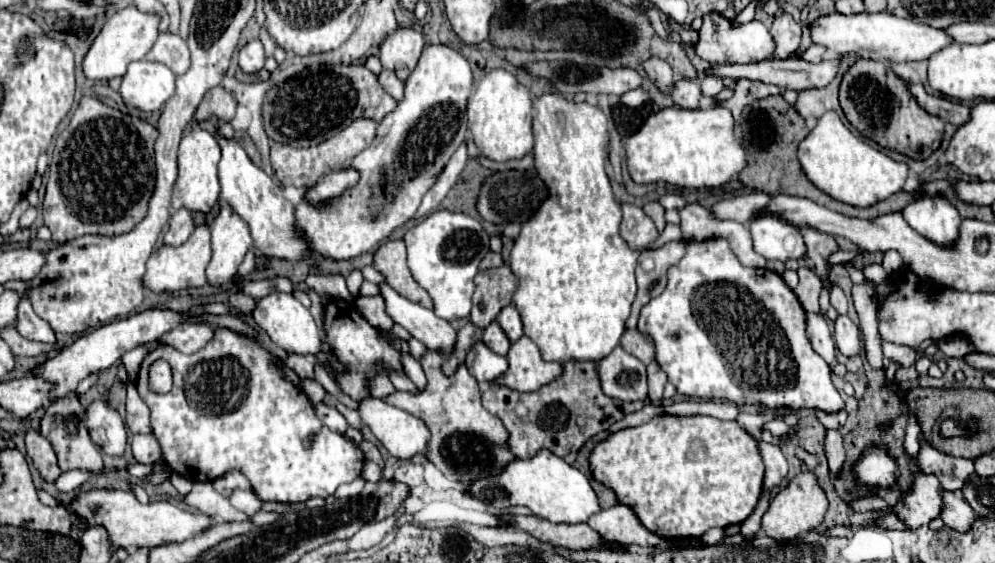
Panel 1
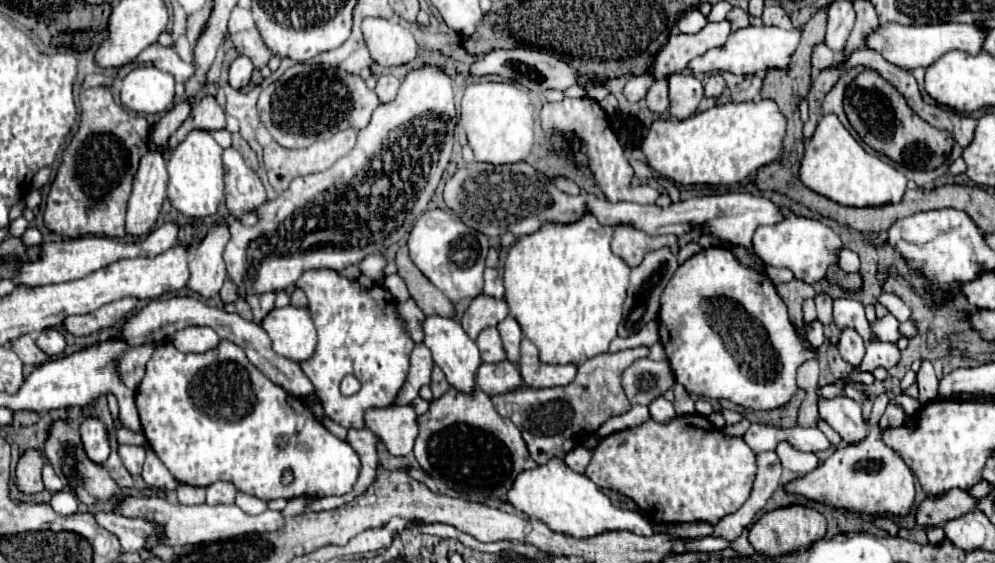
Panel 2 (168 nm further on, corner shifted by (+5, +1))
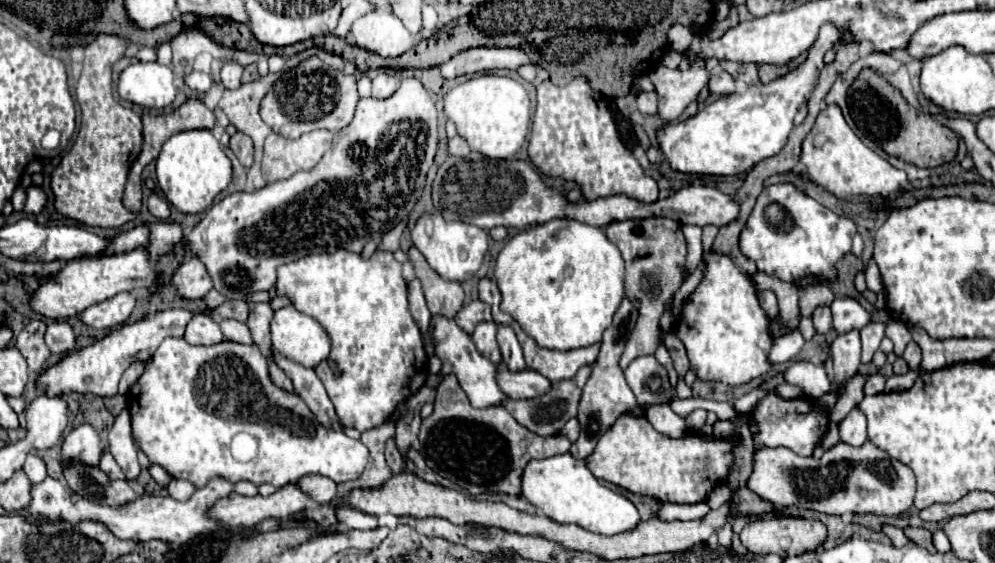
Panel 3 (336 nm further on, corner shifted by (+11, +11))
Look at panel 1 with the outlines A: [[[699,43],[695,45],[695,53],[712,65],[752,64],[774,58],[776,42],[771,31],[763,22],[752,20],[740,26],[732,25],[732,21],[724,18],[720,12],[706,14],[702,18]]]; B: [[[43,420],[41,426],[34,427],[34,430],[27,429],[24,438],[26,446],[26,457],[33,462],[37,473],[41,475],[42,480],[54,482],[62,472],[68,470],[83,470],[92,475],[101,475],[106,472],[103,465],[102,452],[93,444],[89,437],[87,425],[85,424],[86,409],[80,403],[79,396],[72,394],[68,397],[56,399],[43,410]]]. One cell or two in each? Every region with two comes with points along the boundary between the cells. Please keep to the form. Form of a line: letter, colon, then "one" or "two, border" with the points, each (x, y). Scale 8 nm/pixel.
A: one
B: two, border (38, 428), (37, 430), (50, 444), (56, 456), (58, 467), (61, 470)

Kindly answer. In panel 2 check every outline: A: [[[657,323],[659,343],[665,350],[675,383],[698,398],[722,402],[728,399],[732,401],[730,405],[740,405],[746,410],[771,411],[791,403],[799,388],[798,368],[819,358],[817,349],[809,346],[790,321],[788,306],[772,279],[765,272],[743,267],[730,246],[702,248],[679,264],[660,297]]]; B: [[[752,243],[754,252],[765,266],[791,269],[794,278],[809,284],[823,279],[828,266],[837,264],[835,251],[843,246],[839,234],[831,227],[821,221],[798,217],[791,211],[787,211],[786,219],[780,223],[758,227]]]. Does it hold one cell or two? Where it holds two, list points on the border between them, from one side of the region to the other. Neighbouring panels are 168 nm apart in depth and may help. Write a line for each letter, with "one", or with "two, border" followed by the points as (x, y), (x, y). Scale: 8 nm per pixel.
A: one
B: one

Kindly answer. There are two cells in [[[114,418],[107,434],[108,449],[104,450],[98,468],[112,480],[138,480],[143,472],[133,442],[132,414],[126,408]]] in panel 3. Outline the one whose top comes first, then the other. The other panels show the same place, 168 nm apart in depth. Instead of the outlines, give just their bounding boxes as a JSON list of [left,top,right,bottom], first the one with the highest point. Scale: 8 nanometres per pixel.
[[107,408,143,480],[98,450,125,480]]

